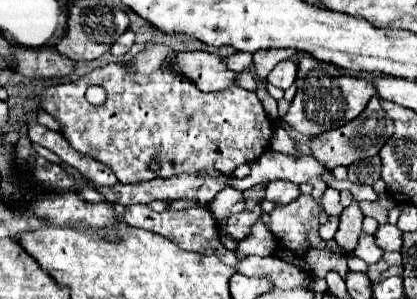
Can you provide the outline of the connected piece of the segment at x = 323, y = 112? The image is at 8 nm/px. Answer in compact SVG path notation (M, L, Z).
M308 54L300 56L300 60L298 60L296 86L298 86L298 92L296 92L296 98L294 98L288 114L284 116L284 122L306 136L322 134L326 130L344 126L346 122L350 122L354 116L358 116L366 108L366 104L370 102L372 96L376 96L372 82L352 78L352 76L340 72L338 66L318 62L316 58L308 56Z

